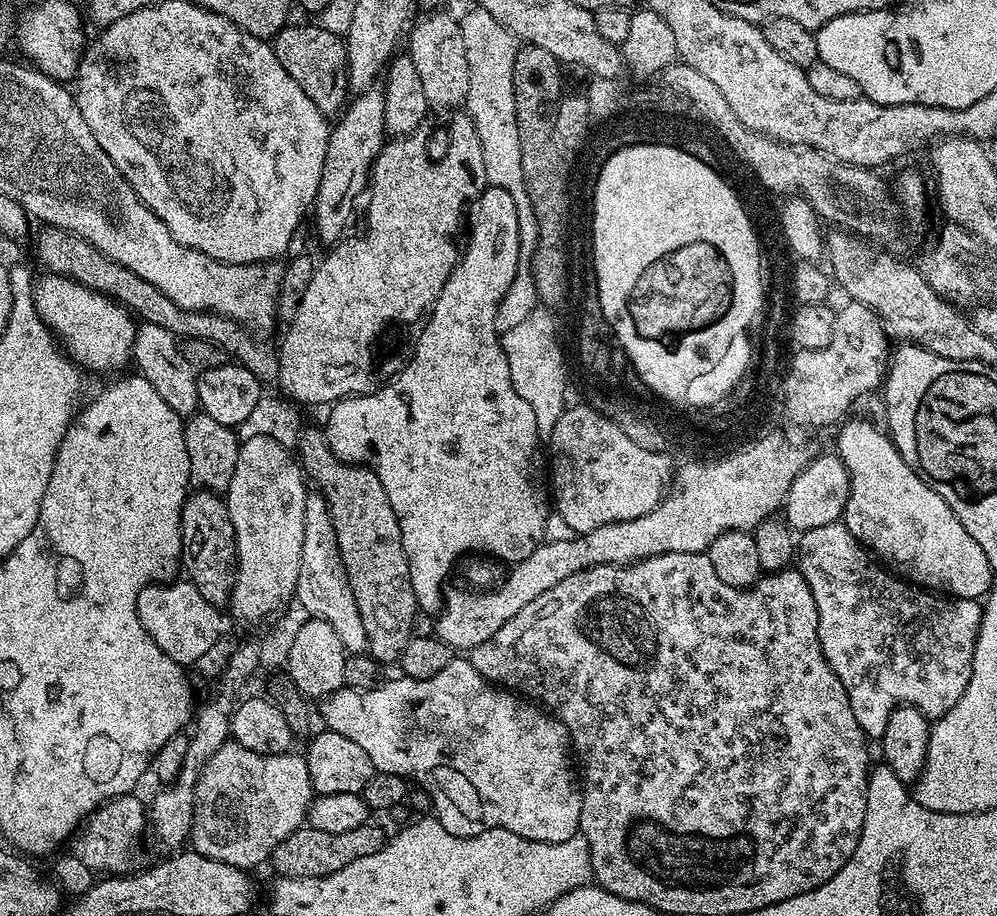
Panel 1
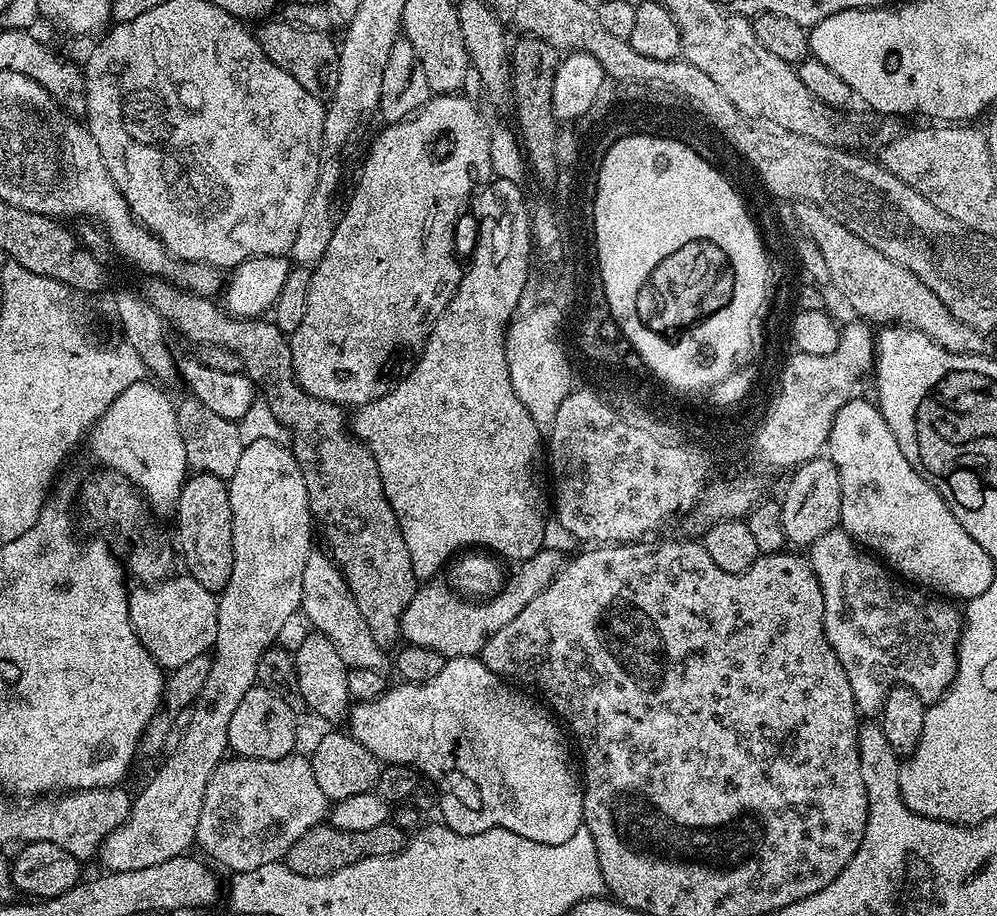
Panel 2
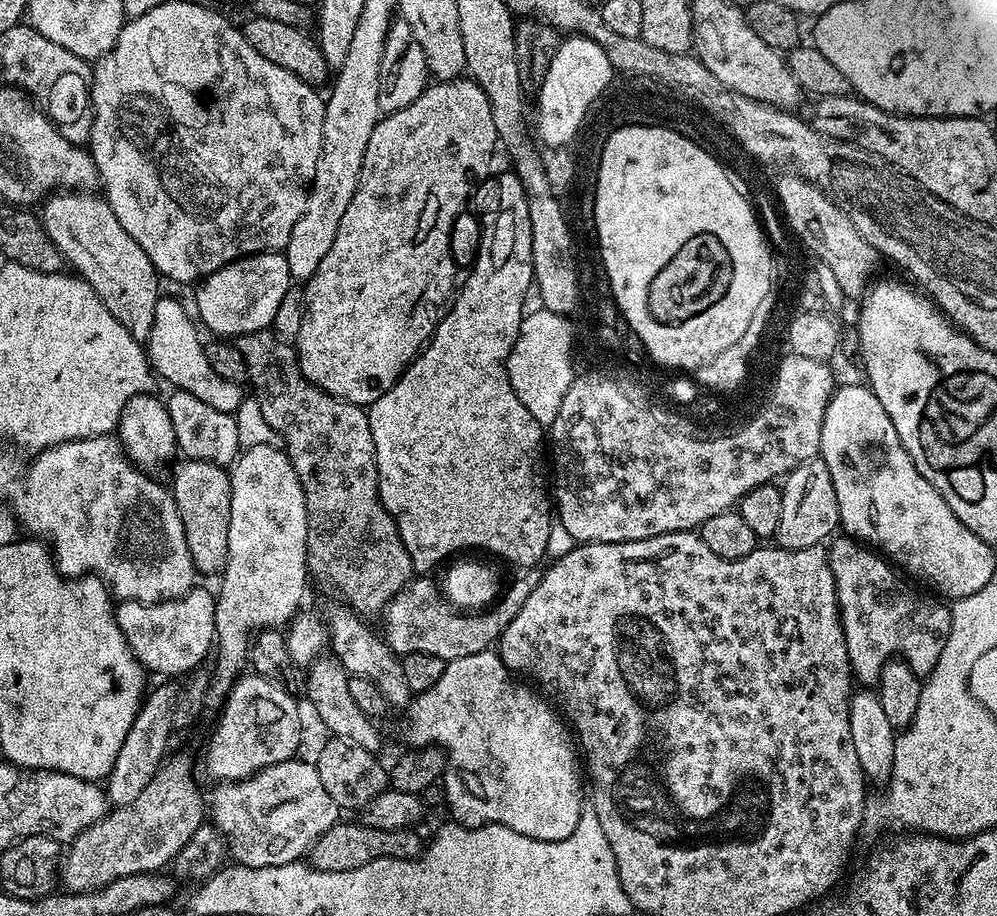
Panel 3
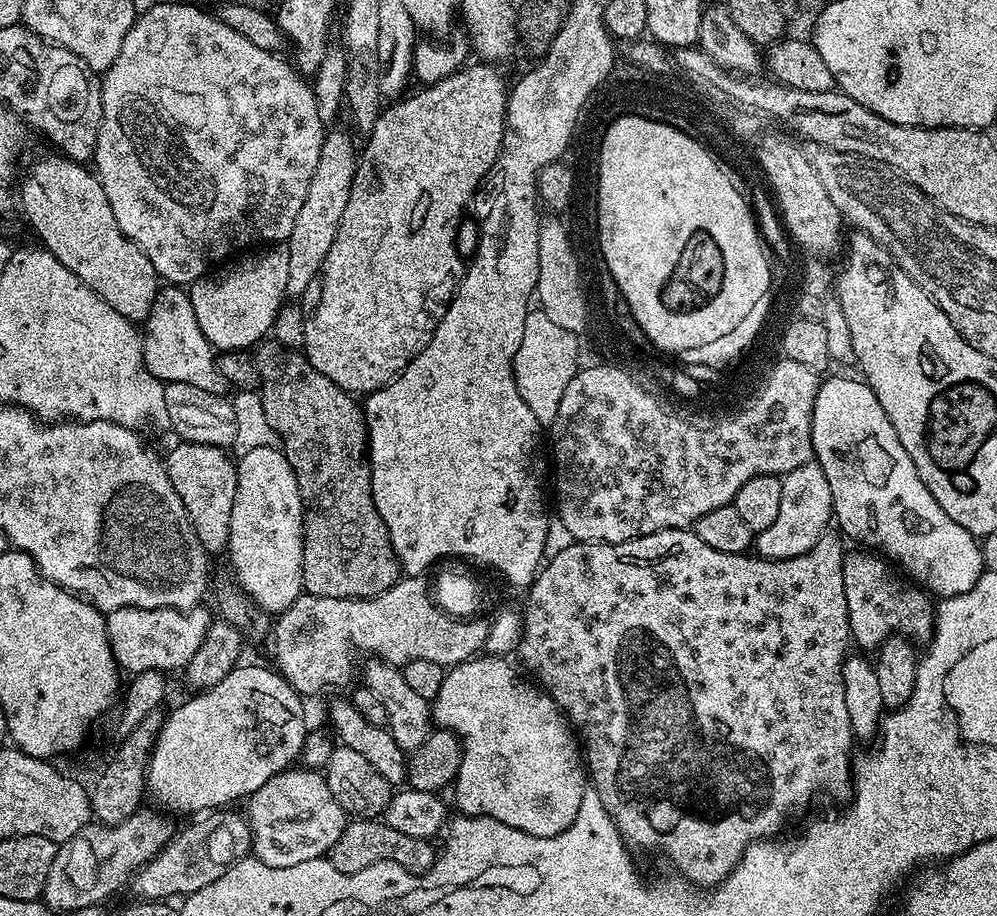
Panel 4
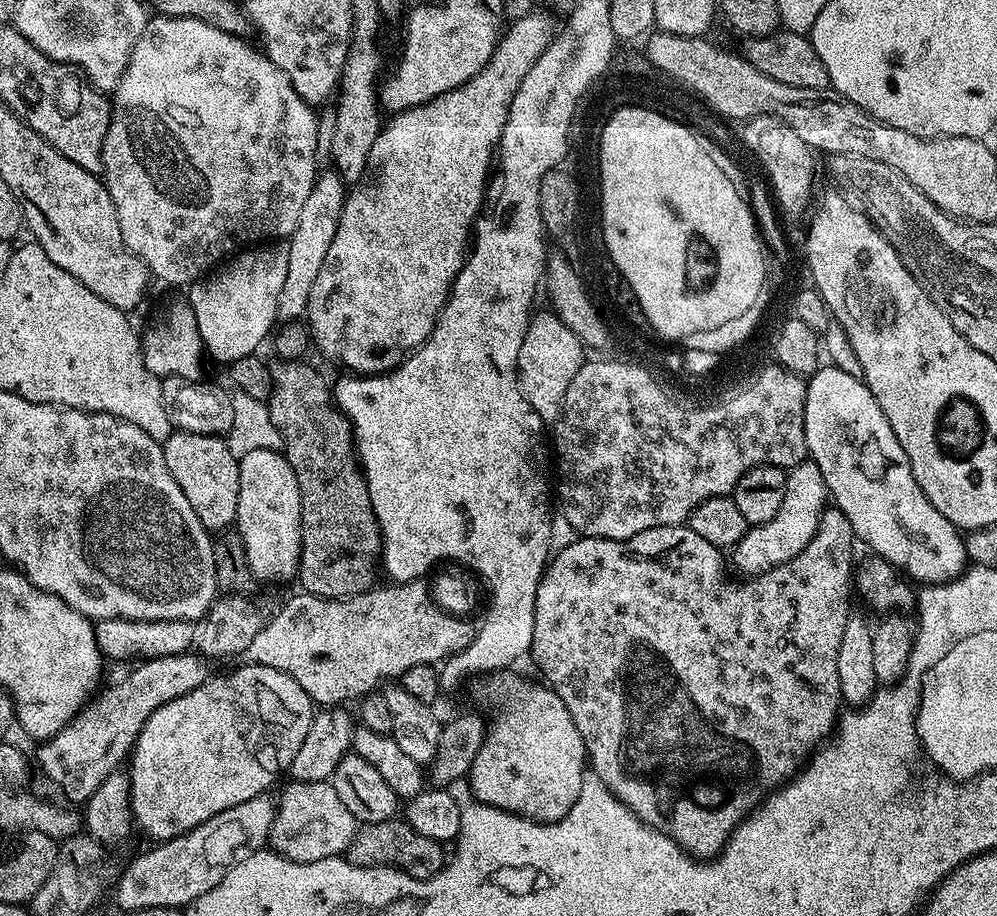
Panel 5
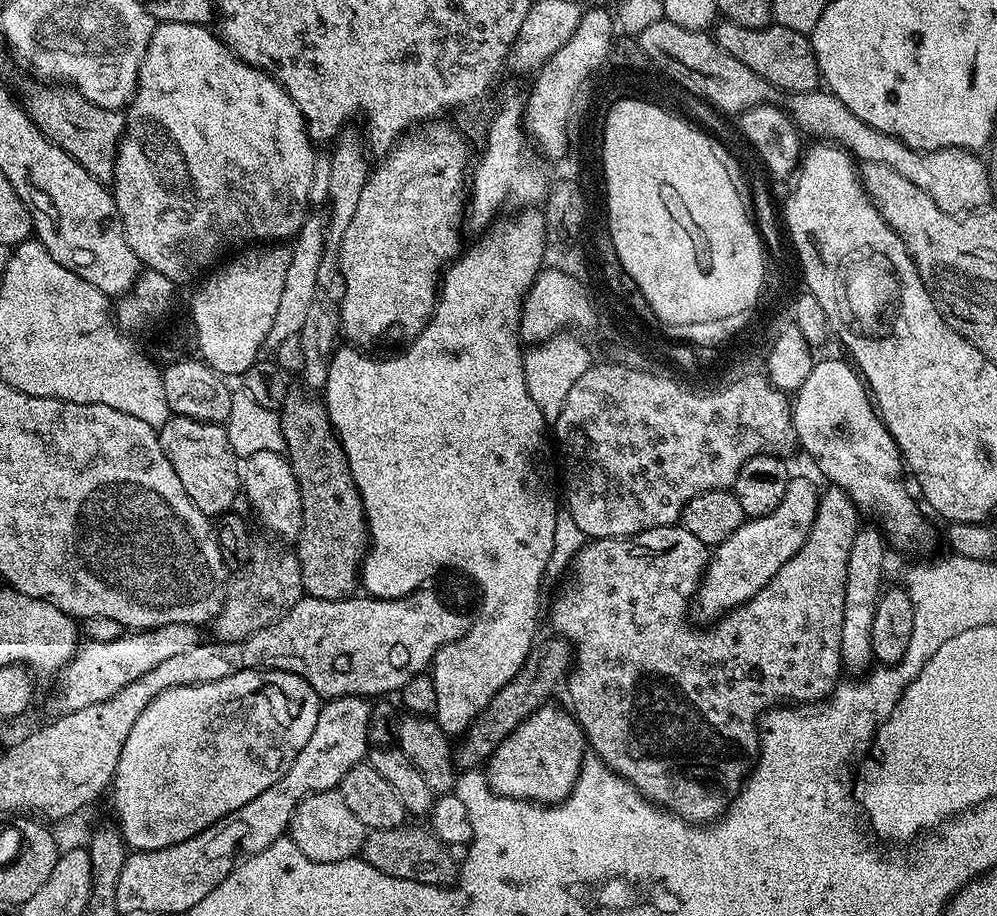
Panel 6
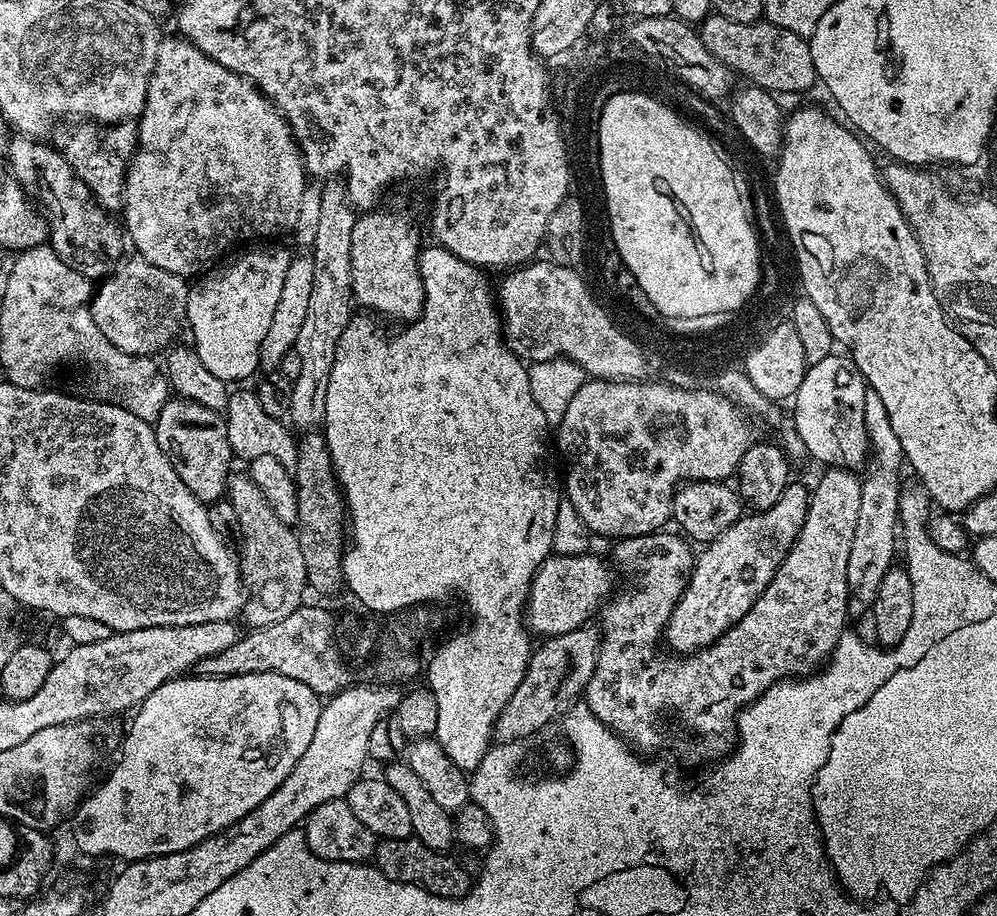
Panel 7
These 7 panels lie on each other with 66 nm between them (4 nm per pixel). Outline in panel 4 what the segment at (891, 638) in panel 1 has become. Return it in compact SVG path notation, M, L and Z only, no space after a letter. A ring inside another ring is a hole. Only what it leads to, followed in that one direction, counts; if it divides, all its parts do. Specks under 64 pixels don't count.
M868 550L856 551L860 552L849 551L845 555L842 566L842 586L846 586L848 631L855 647L857 644L860 647L857 649L875 650L886 637L893 634L905 636L913 642L931 640L933 632L936 631L933 597L915 583L897 575L887 559Z

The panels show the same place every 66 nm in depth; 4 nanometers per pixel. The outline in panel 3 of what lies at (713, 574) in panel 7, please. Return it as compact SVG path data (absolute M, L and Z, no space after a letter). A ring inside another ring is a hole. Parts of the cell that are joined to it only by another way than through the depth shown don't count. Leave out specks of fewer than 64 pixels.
M817 458L802 462L802 466L783 477L780 493L782 514L778 518L778 530L774 537L779 547L802 550L806 546L824 544L833 535L831 532L840 528L838 494L834 494L834 478L830 478L830 470L826 470L824 460Z

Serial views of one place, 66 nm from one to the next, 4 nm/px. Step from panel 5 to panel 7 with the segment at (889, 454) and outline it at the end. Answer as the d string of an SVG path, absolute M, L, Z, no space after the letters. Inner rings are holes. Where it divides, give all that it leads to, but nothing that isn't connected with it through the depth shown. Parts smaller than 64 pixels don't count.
M831 354L822 362L811 365L802 378L802 386L796 391L794 397L794 417L805 450L809 457L821 460L821 465L833 468L850 468L860 470L865 467L866 457L870 452L868 435L866 434L866 414L862 410L864 389L866 387L864 376L856 369L851 359L844 354Z

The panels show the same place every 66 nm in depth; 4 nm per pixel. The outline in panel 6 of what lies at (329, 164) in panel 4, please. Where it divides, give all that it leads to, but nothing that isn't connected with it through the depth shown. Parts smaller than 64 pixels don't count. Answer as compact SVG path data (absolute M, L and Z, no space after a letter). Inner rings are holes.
M315 214L309 215L291 245L290 266L286 269L286 283L282 286L282 295L278 301L278 311L274 313L274 322L270 334L266 334L266 345L274 350L286 342L286 338L299 336L302 325L310 314L310 306L318 298L318 270L326 259L326 224Z

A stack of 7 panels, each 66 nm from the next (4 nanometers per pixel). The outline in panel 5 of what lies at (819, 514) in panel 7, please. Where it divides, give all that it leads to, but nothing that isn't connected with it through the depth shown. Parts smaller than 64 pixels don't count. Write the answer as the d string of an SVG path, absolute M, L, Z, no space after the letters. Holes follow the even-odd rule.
M828 506L824 509L814 538L810 538L810 542L806 546L806 550L802 550L802 554L790 558L790 562L782 562L782 566L774 566L769 572L764 572L761 576L753 576L745 579L743 582L739 579L736 579L737 581L731 580L728 577L729 569L726 567L726 556L721 549L710 546L710 542L706 542L706 538L702 538L699 534L694 534L694 530L690 530L684 524L671 524L670 526L658 526L650 530L642 530L642 534L634 534L634 538L629 540L603 540L593 536L580 536L573 544L566 546L566 550L555 553L549 559L548 567L544 569L542 578L538 582L538 594L534 604L534 638L532 639L530 660L536 663L537 670L545 676L543 679L546 681L547 687L553 688L558 694L558 698L562 698L562 702L566 702L566 710L570 710L570 718L574 718L574 726L578 726L578 734L582 734L586 760L595 776L642 823L648 824L652 828L657 828L659 832L665 832L670 839L678 842L680 847L689 856L693 858L715 858L719 856L724 851L724 845L727 844L733 830L760 807L762 798L767 797L773 790L793 779L801 765L833 735L834 729L837 727L842 715L842 707L840 708L842 697L840 694L840 683L838 682L838 646L842 643L842 633L846 631L846 622L850 615L848 603L851 602L852 596L854 600L852 544L854 545L852 527L850 522L846 522L846 514L842 514L842 510L838 510L834 506Z

